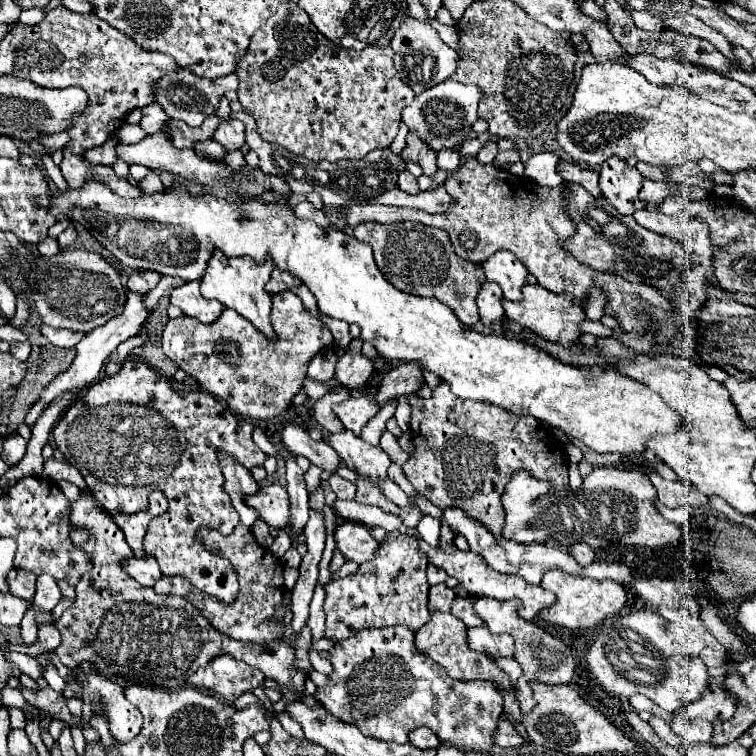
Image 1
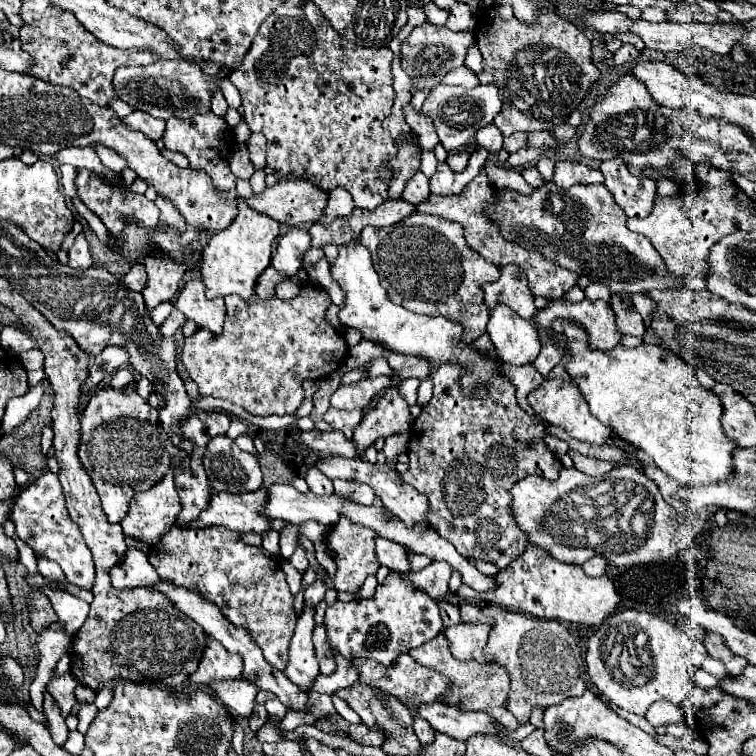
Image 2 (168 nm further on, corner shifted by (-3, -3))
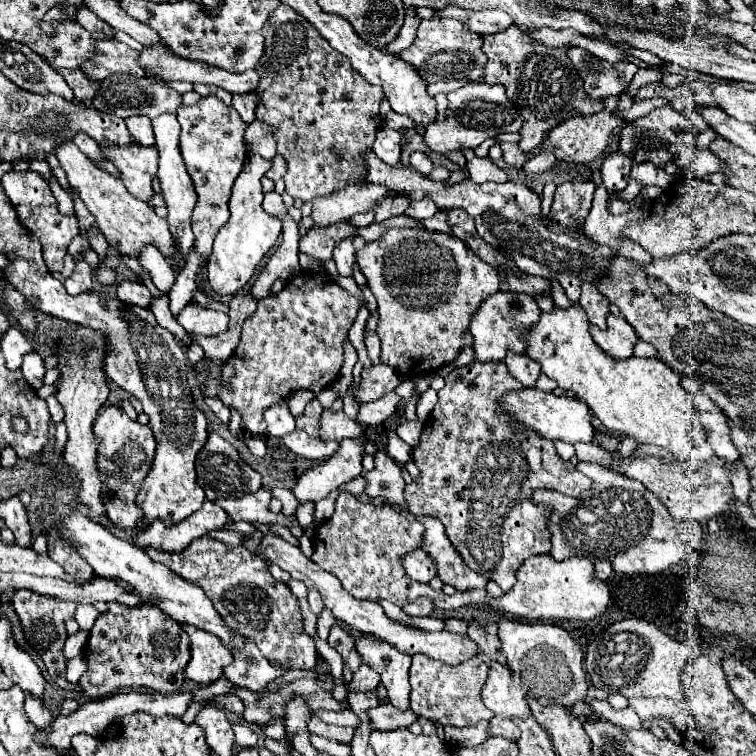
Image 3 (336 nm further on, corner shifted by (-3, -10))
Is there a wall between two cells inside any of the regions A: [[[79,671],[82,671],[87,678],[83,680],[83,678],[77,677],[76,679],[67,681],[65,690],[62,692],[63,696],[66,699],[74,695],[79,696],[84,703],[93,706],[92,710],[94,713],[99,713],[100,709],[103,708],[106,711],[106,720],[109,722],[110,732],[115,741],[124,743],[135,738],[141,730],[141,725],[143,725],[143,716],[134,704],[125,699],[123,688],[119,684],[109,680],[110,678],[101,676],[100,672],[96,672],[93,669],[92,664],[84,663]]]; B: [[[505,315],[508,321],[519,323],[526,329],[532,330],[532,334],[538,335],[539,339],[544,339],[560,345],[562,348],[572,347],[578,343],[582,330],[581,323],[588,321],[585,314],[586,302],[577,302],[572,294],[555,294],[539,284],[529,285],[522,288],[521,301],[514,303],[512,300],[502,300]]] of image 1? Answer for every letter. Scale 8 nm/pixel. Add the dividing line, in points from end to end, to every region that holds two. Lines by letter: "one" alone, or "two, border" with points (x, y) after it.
A: one
B: one

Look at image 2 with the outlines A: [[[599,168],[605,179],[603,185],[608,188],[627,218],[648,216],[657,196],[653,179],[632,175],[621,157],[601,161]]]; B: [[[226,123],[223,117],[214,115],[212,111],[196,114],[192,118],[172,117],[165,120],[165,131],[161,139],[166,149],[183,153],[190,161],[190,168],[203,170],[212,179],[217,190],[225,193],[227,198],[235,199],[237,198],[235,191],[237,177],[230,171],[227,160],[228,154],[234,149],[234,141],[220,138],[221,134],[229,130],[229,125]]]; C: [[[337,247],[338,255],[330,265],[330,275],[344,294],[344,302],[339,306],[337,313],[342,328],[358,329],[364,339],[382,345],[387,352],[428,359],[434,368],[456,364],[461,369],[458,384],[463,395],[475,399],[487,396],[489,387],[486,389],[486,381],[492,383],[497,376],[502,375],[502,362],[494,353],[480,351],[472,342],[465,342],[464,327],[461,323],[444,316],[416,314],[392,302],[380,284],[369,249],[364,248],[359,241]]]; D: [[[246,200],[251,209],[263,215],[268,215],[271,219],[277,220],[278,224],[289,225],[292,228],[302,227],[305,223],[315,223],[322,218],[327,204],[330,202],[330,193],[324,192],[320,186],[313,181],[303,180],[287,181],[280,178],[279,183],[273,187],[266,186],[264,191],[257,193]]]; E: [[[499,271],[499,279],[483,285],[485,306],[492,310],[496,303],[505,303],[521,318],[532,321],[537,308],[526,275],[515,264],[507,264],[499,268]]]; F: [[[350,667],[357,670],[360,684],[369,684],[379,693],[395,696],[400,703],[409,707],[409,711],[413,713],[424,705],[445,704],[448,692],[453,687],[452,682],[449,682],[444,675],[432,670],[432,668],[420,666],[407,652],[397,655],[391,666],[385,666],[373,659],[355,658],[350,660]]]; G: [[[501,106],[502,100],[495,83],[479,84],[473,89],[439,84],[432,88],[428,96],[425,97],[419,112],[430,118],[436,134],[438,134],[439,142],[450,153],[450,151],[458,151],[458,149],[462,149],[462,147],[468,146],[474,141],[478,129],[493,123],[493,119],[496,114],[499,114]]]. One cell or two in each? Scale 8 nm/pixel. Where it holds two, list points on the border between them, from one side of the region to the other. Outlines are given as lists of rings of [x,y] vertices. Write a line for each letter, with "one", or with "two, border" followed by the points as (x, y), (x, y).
A: one
B: one
C: one
D: one
E: one
F: one
G: one

